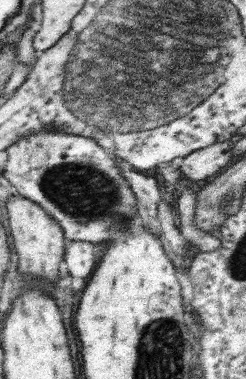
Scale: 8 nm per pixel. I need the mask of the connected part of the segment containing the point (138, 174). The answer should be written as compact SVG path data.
M136 169L123 171L122 174L130 180L130 184L138 196L137 215L141 218L141 226L155 235L160 235L161 227L158 224L158 201L163 193L156 183L156 179L148 177L147 173Z

